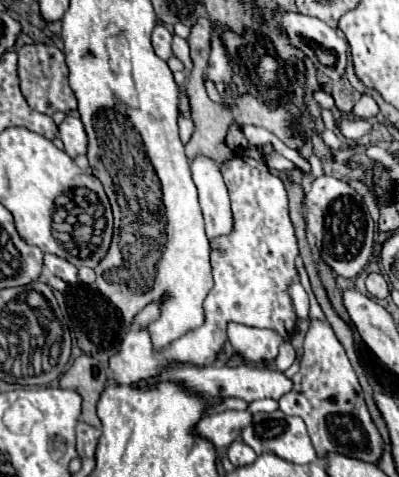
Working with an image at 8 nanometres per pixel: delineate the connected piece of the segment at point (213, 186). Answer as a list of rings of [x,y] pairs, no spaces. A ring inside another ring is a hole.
[[[197,157],[191,163],[191,173],[199,191],[207,237],[215,239],[221,235],[229,235],[233,231],[233,211],[217,163],[209,161],[207,157]]]

